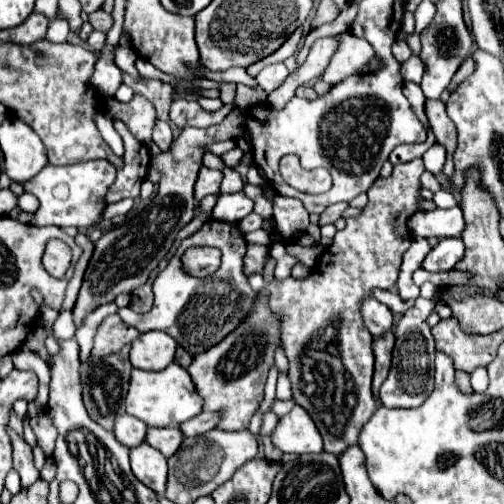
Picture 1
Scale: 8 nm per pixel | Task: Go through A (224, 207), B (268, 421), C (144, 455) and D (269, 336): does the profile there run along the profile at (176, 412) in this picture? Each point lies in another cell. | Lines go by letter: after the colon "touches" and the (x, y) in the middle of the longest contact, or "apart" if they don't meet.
A: apart
B: apart
C: apart
D: touches (195, 388)

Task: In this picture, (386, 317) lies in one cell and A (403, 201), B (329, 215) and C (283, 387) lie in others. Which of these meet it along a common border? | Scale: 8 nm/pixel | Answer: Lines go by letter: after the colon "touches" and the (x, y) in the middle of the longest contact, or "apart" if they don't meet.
A: touches (361, 316)
B: apart
C: apart

